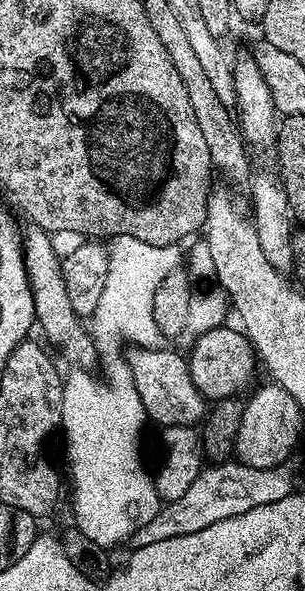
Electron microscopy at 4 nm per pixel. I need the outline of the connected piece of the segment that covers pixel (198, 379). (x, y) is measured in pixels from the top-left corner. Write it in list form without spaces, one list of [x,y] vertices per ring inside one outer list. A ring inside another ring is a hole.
[[[228,324],[220,325],[206,333],[196,334],[193,350],[187,353],[191,383],[199,387],[206,402],[216,403],[228,397],[237,397],[245,388],[254,384],[253,376],[259,373],[259,358],[253,352],[253,344],[240,328],[229,329]]]

